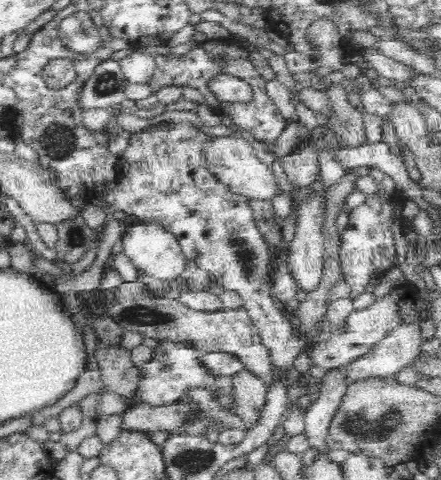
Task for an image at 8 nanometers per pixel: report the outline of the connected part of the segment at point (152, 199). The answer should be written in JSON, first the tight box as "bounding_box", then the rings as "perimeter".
{"bounding_box":[113,122,310,374],"perimeter":[[[179,122],[169,129],[155,129],[152,133],[154,134],[131,139],[128,148],[118,158],[113,208],[128,215],[135,215],[140,222],[164,225],[177,238],[187,259],[193,259],[222,287],[236,291],[247,307],[251,322],[259,329],[263,345],[271,350],[271,358],[279,374],[289,370],[296,356],[308,351],[310,347],[307,347],[304,339],[296,332],[294,322],[290,323],[286,319],[284,309],[272,295],[270,273],[274,250],[257,230],[246,197],[234,194],[227,186],[213,180],[213,176],[205,171],[199,151],[201,141],[207,139],[207,134],[203,134],[188,122]]]}

